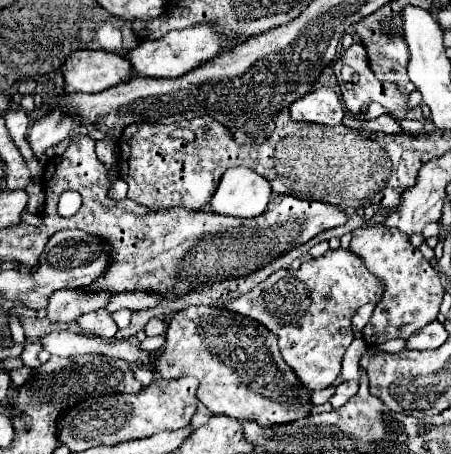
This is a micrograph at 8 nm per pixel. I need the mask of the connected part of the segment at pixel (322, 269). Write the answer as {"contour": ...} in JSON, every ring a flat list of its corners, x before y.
{"contour":[[337,249,327,251,319,259,305,261,297,271,275,271,261,285,227,303,227,309,253,317,267,329,273,329,287,365,295,369,309,391,317,391,333,385,341,373,341,359,353,341,353,313,365,303,377,303,381,293,381,281,367,273,361,259,347,249]]}

